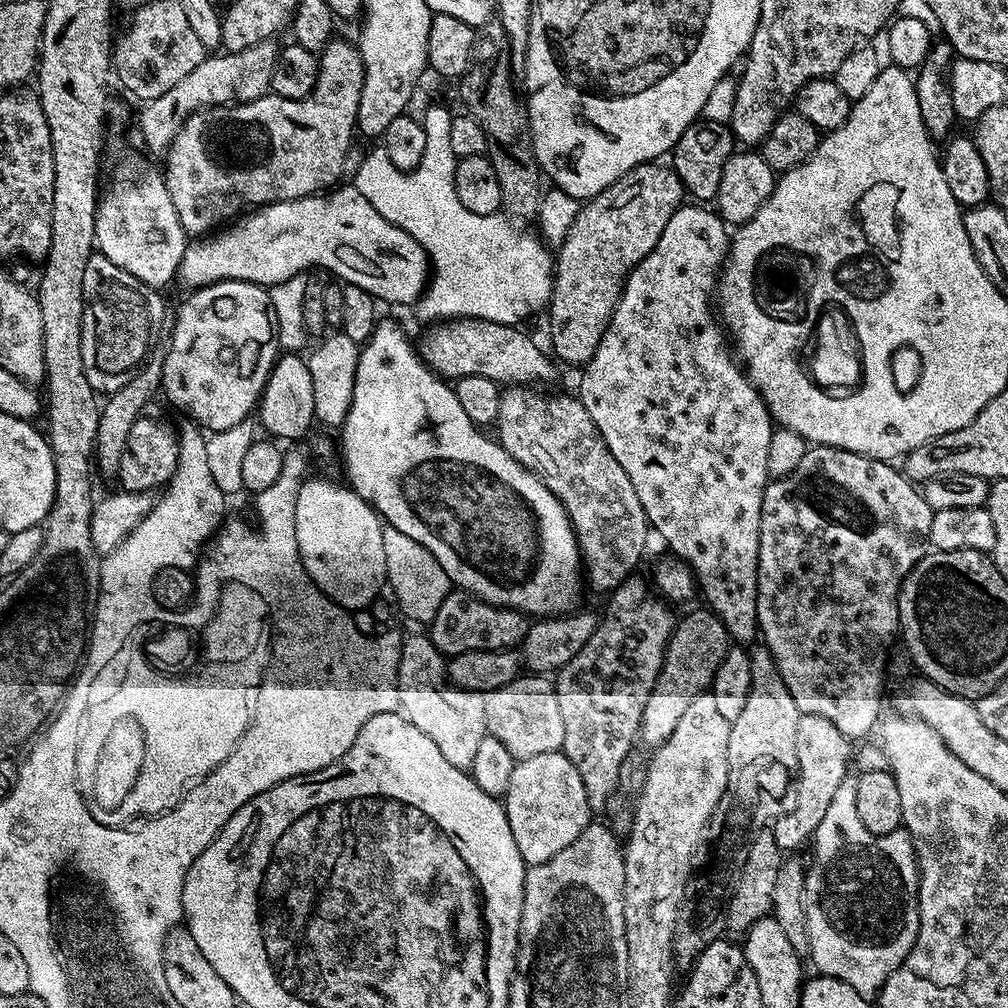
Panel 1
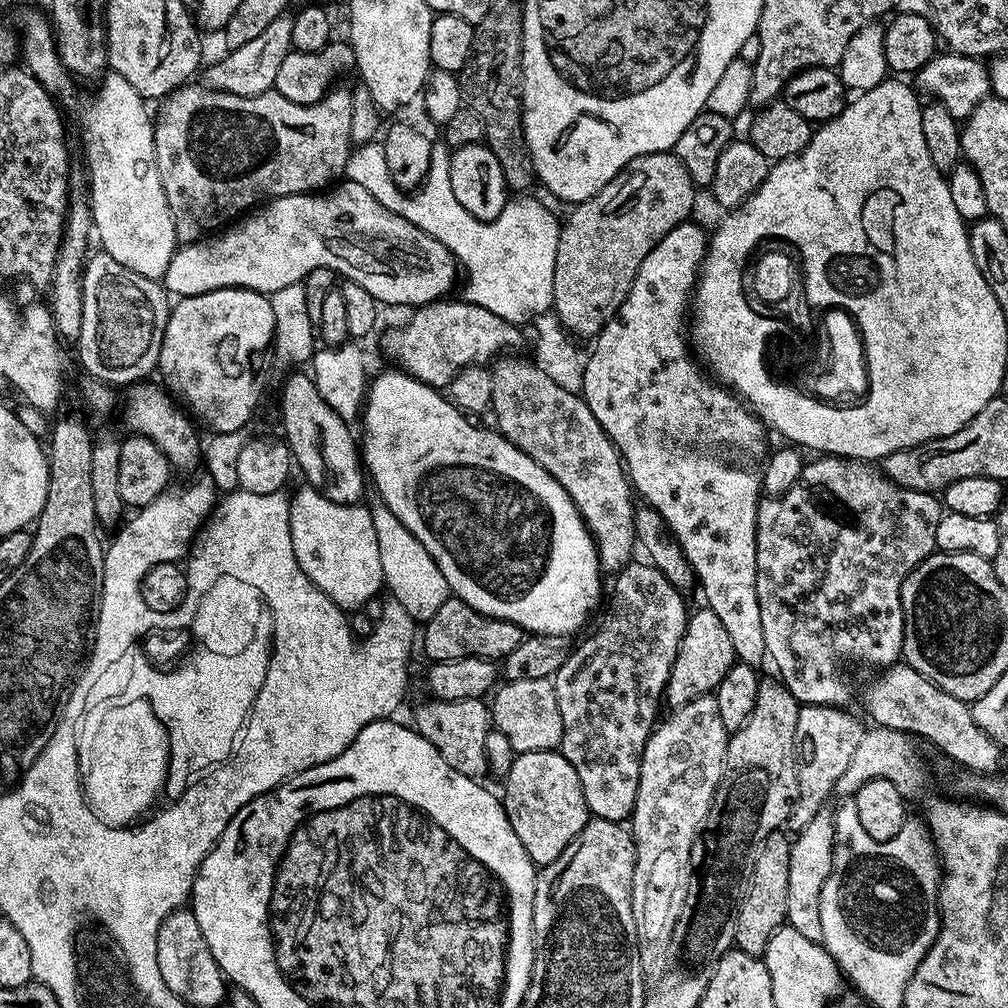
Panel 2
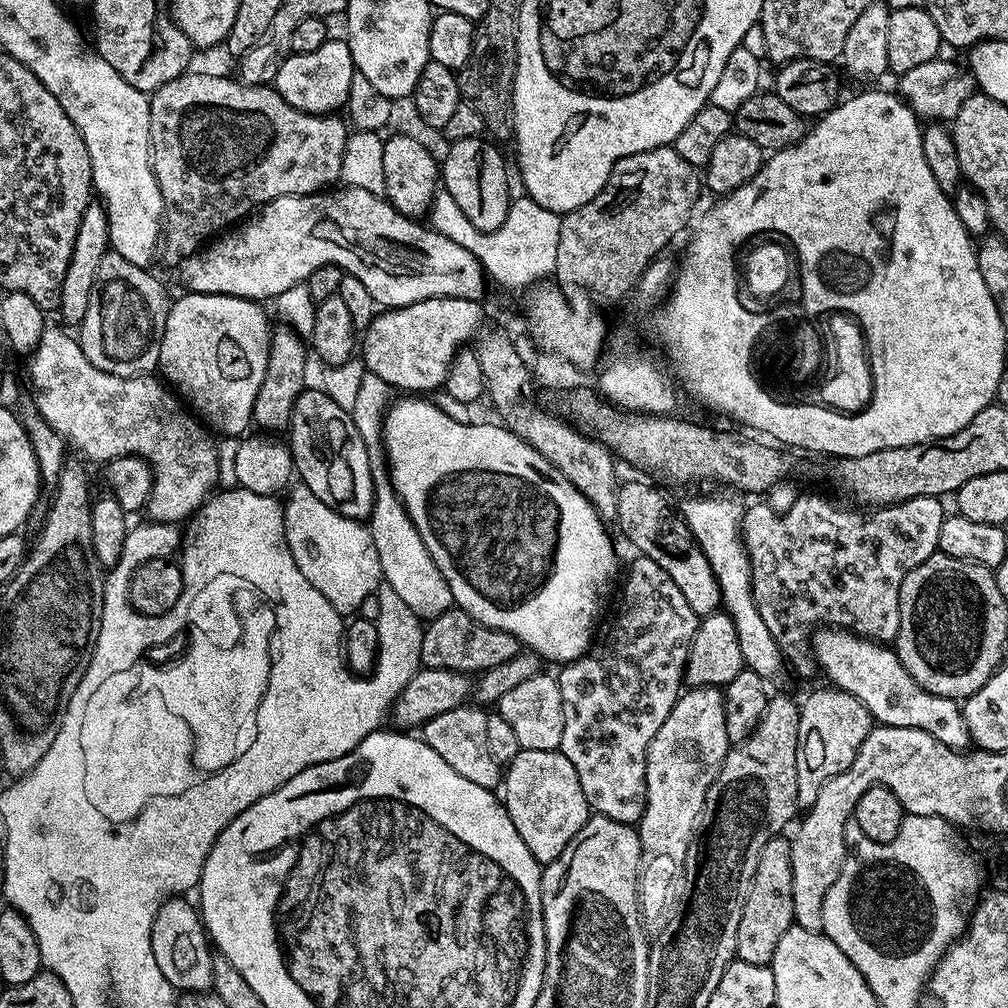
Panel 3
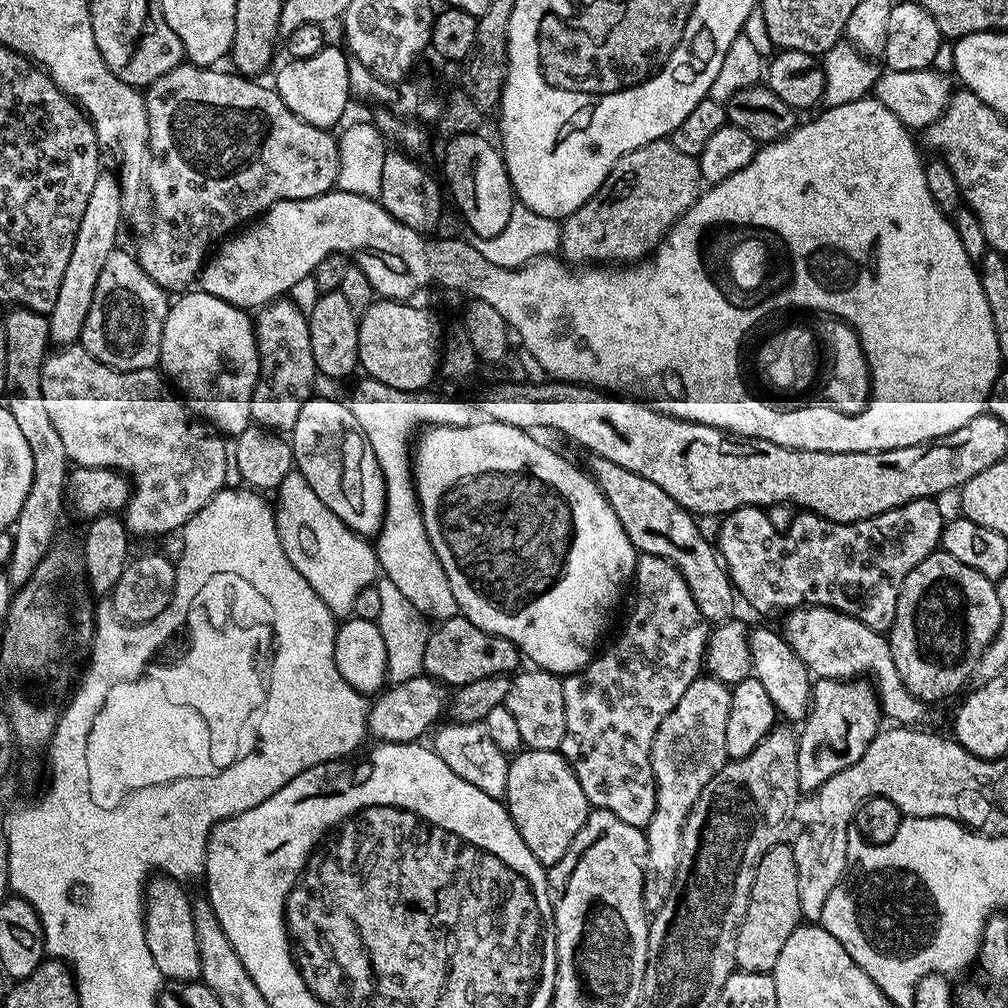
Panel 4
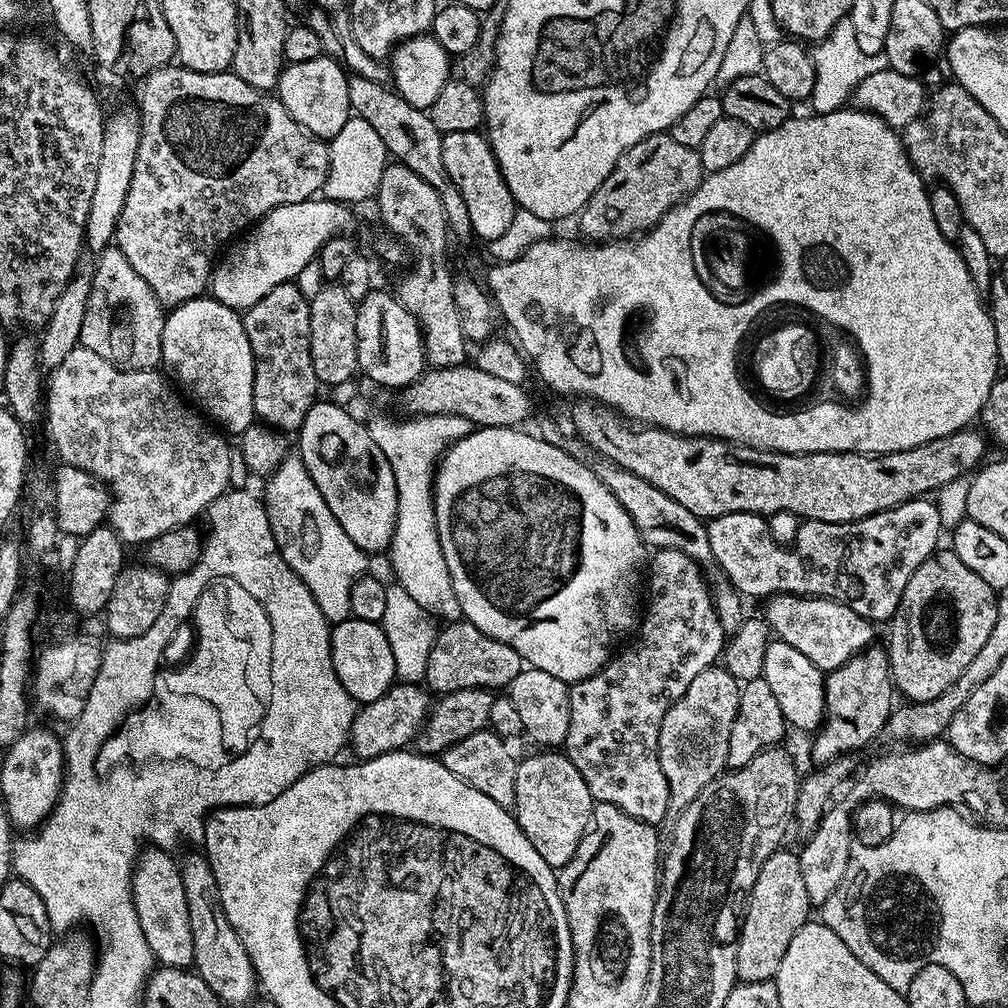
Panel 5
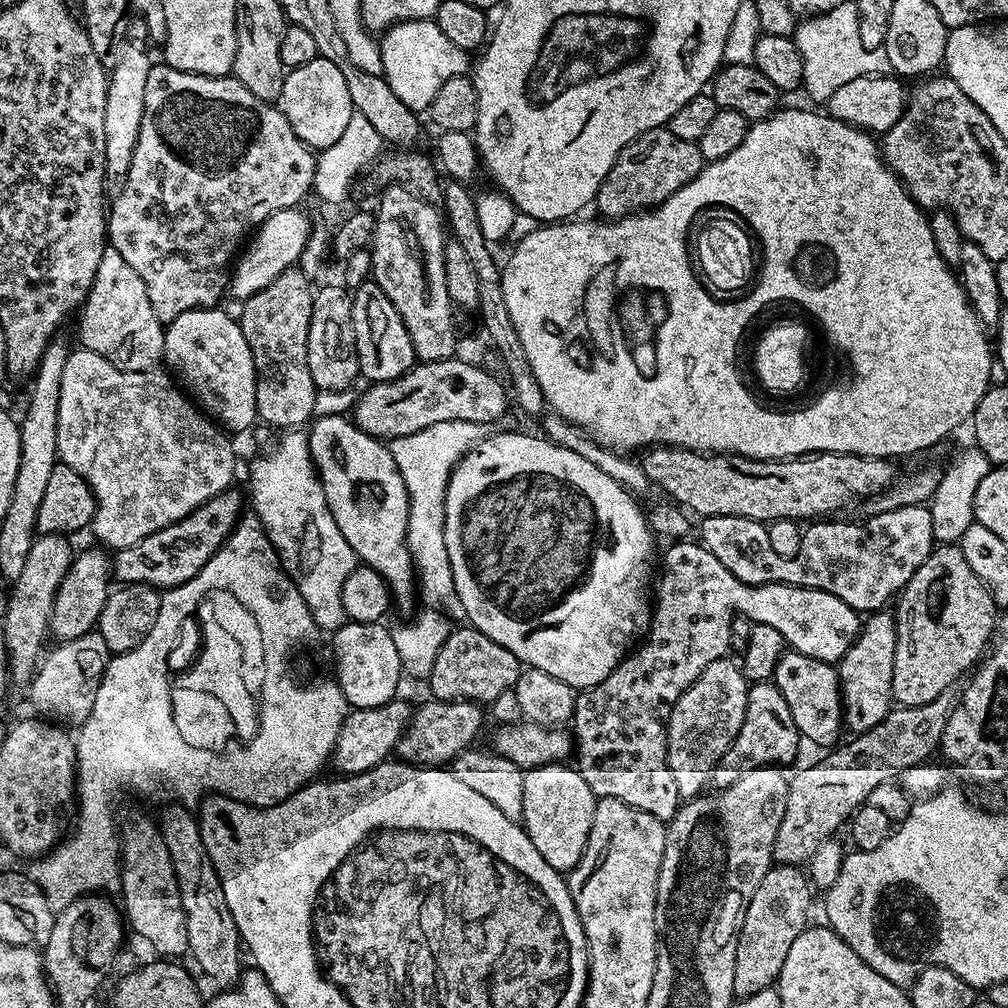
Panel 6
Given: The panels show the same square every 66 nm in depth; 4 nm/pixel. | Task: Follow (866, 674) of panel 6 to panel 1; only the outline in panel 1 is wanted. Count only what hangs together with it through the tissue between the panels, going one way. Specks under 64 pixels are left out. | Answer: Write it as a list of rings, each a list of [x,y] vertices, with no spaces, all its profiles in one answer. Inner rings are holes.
[[[801,715],[796,735],[794,799],[790,807],[770,825],[774,842],[778,842],[781,853],[795,853],[792,852],[795,848],[800,848],[803,844],[805,847],[811,841],[838,786],[842,786],[845,776],[849,775],[853,756],[853,745],[832,723],[826,722],[826,718]]]

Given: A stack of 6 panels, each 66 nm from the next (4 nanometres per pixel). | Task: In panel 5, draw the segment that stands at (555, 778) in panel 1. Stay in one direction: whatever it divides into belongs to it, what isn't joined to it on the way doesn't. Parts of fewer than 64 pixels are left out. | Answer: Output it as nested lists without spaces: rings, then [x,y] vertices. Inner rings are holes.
[[[536,750],[533,756],[528,756],[525,760],[521,759],[516,766],[516,777],[514,778],[514,798],[516,807],[514,815],[522,834],[530,838],[530,846],[546,858],[546,862],[553,870],[558,870],[570,858],[574,858],[574,850],[578,850],[578,842],[590,822],[592,813],[593,798],[586,782],[582,782],[582,774],[570,762],[563,751],[560,750]]]

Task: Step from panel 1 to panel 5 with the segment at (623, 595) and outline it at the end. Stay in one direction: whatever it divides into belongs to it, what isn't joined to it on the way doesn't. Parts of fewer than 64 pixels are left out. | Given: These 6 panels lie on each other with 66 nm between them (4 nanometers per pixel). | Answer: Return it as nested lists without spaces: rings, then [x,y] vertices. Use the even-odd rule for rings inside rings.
[[[662,548],[655,555],[650,560],[652,593],[648,596],[648,613],[645,616],[643,613],[631,637],[632,644],[626,645],[617,656],[615,653],[599,672],[569,687],[570,730],[562,751],[574,762],[578,774],[582,774],[582,782],[586,782],[595,803],[613,804],[642,822],[660,826],[670,814],[670,788],[656,753],[662,718],[666,718],[666,710],[670,710],[672,703],[686,694],[686,686],[721,659],[726,637],[715,612],[709,581],[700,577],[701,565],[678,549]]]

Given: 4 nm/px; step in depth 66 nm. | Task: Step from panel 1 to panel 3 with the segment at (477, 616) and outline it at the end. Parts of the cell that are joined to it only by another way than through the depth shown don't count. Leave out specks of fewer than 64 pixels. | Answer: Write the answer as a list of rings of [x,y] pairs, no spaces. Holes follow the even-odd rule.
[[[455,606],[442,613],[440,617],[434,617],[427,621],[422,638],[422,654],[420,663],[426,668],[437,668],[438,670],[454,670],[455,672],[467,672],[469,674],[479,674],[490,670],[490,666],[502,666],[502,662],[510,662],[522,651],[522,645],[514,634],[506,634],[503,630],[494,630],[466,614],[461,608]]]

